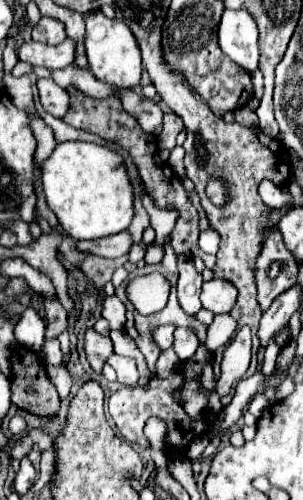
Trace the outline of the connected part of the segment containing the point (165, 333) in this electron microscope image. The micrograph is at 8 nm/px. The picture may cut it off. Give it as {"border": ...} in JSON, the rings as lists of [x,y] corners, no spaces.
{"border":[[[163,324],[151,332],[151,338],[159,346],[159,350],[167,350],[173,346],[173,330],[175,330],[173,324]]]}

